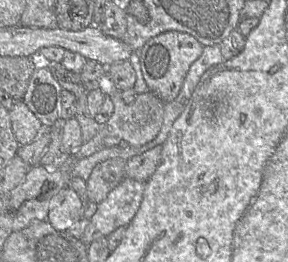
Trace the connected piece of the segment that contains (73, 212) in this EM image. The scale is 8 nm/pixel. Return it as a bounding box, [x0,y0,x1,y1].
[46,186,86,231]

